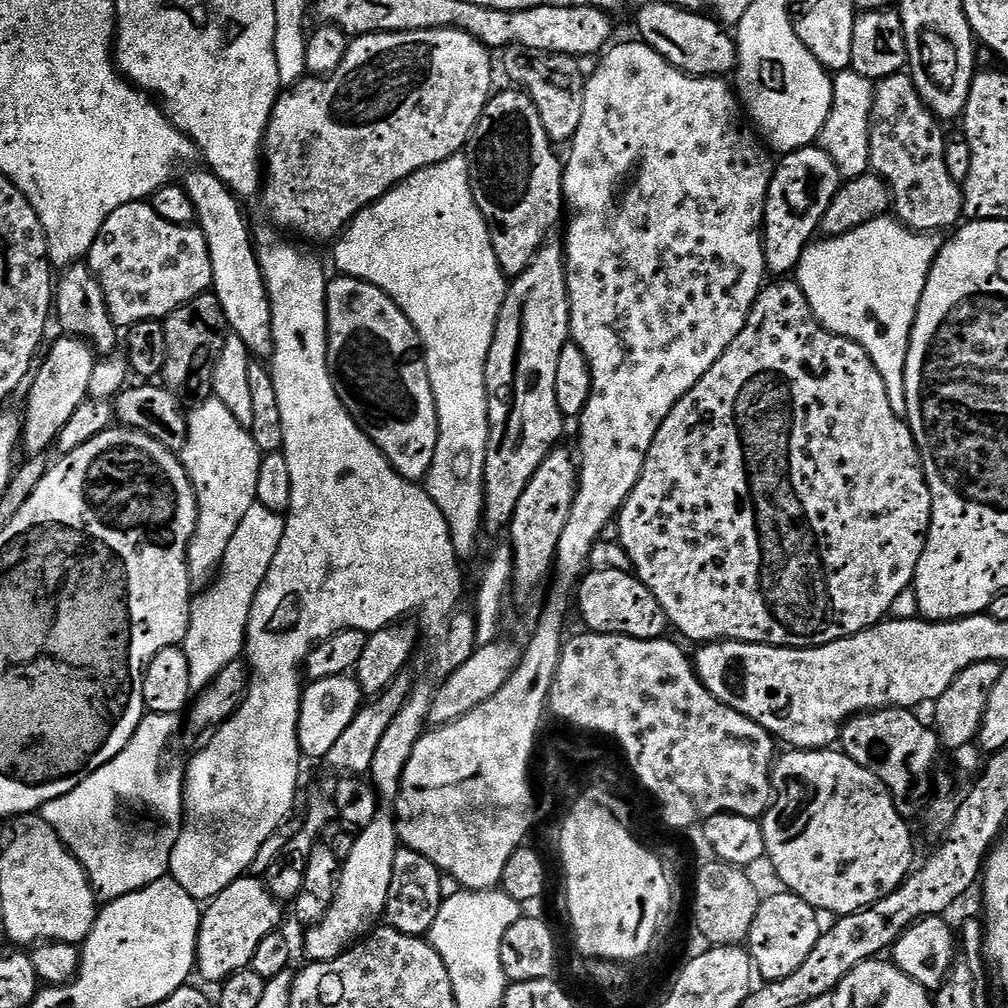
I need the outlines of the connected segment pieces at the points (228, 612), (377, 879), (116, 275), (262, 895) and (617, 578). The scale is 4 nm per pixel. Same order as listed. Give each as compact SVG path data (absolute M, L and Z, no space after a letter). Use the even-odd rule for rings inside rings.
M255 504L246 510L245 517L239 522L233 537L230 538L215 580L211 581L203 592L193 595L190 606L190 622L182 647L186 654L186 662L190 662L190 686L194 690L208 687L212 683L212 679L223 668L230 666L230 662L239 660L245 655L250 610L254 606L254 598L258 594L266 574L269 573L270 564L278 552L278 546L281 545L284 522L285 517L281 513L267 510L261 504Z
M377 814L370 823L363 825L359 829L358 843L354 846L350 861L352 876L346 877L347 875L345 875L337 883L336 893L326 910L326 914L317 924L311 925L305 931L308 933L304 936L304 952L308 955L307 959L309 961L336 960L357 942L363 941L381 923L386 910L386 898L390 894L390 874L394 874L394 854L398 847L396 821L391 815L388 816Z
M148 202L118 206L102 222L86 263L102 286L110 318L118 326L131 326L143 320L163 321L178 306L212 287L212 263L204 233L196 226L158 218Z
M252 874L240 876L222 894L207 901L196 939L198 976L200 972L202 979L216 986L234 973L245 971L251 965L254 950L258 950L258 942L281 927L280 908L281 901L272 895L267 883Z
M597 568L589 571L579 581L580 616L584 619L583 627L590 632L601 632L611 636L629 636L639 640L658 640L665 635L664 628L669 627L668 619L651 590L631 571L623 572L617 568Z

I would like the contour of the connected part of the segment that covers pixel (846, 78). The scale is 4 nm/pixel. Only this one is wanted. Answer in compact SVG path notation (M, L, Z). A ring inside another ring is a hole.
M839 72L833 77L831 110L818 144L830 154L843 179L860 177L869 171L869 130L874 92L873 81L857 72Z

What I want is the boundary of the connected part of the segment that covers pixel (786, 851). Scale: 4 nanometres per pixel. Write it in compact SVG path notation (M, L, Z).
M826 748L781 751L776 757L776 763L772 766L772 790L775 796L774 803L762 817L767 863L772 863L777 878L784 883L781 885L796 896L801 896L810 907L816 909L817 913L833 912L831 915L839 918L860 912L864 908L869 908L871 904L878 903L882 898L886 898L886 894L898 890L900 883L907 878L909 872L913 871L912 832L908 829L909 821L902 814L898 814L892 796L888 793L888 787L870 770L858 766L858 762L850 759L844 751Z

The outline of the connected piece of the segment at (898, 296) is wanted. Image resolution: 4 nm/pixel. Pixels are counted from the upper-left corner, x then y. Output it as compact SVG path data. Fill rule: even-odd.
M895 218L871 220L841 236L820 238L809 244L808 248L802 254L800 264L796 267L794 273L795 283L799 284L802 294L806 294L808 309L816 316L816 321L818 321L822 327L827 328L829 332L844 336L848 340L858 342L858 346L862 346L862 350L866 350L866 354L870 354L870 358L874 362L878 374L882 374L882 382L886 382L888 397L894 406L901 405L904 401L904 365L906 364L910 334L912 333L912 327L914 326L914 318L918 314L918 302L926 290L926 278L930 274L934 258L940 252L941 243L942 240L939 235L929 234L927 232L913 232L912 229L906 227L905 224L900 223L900 221Z

